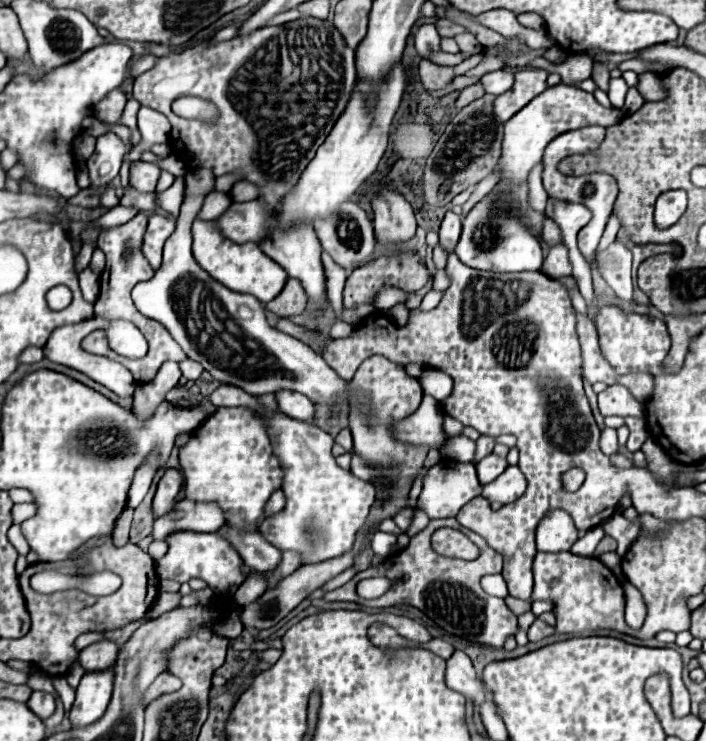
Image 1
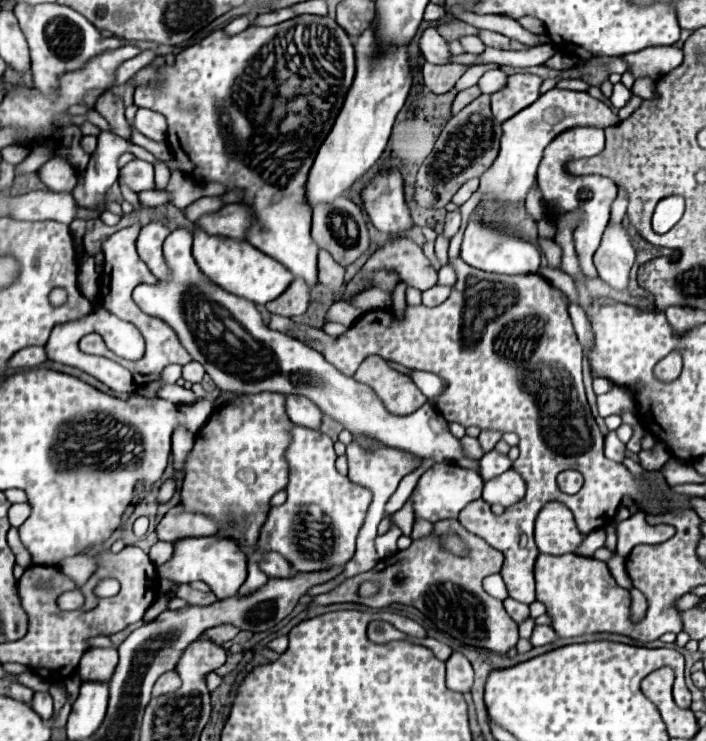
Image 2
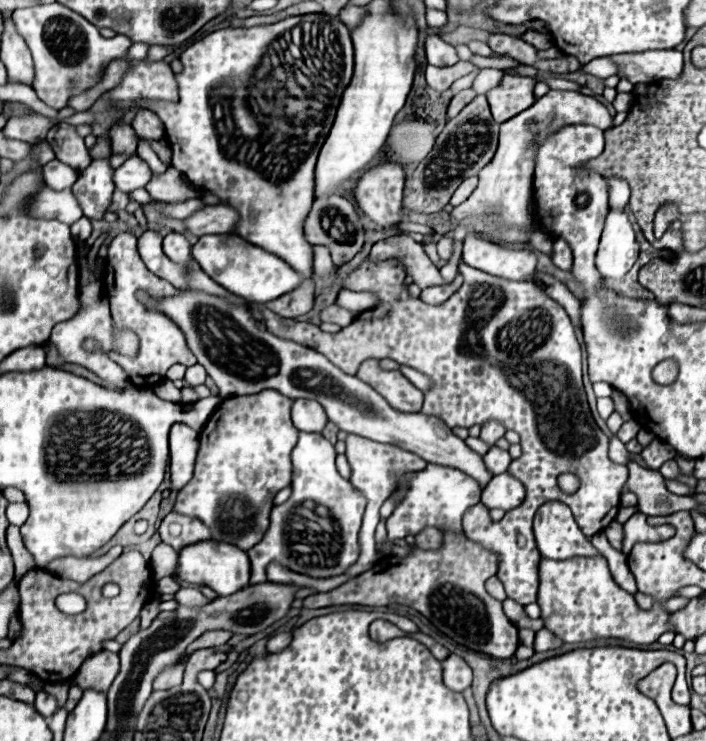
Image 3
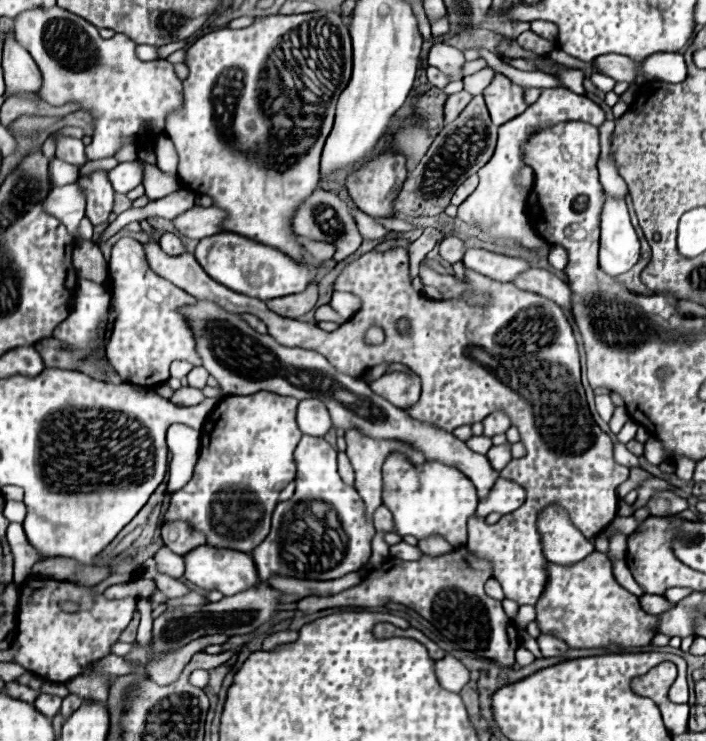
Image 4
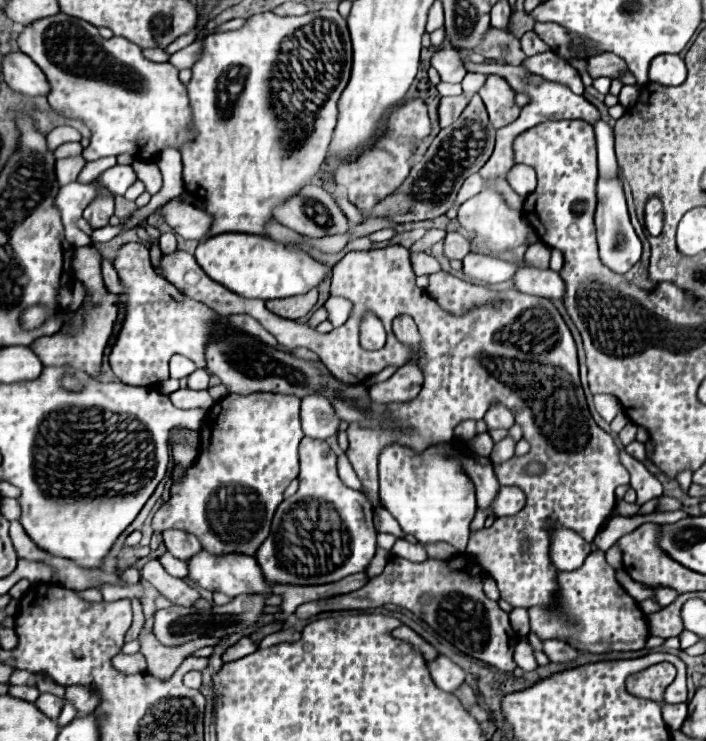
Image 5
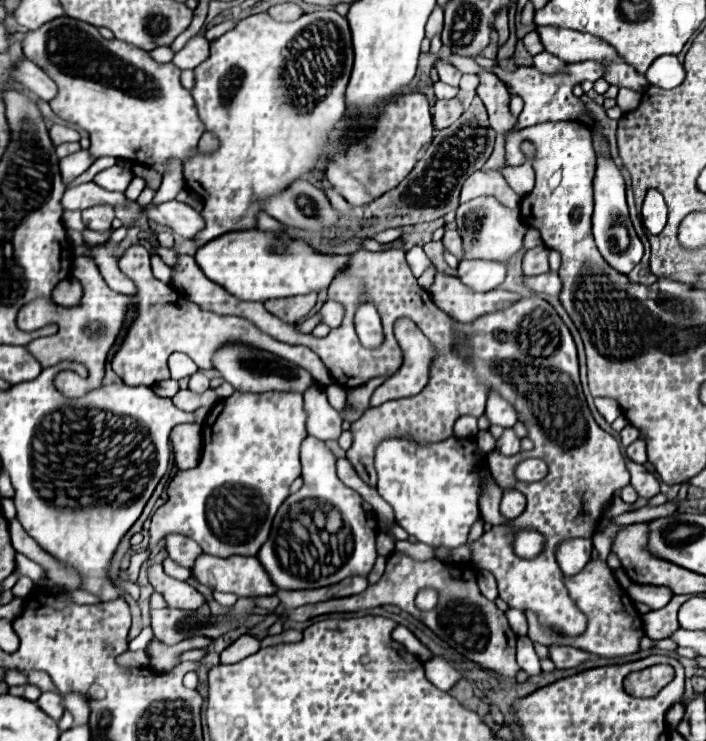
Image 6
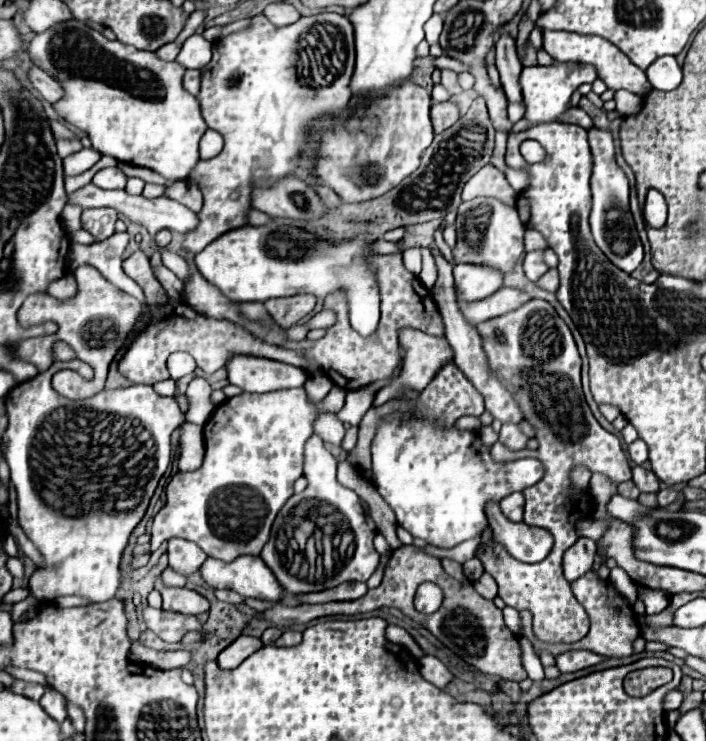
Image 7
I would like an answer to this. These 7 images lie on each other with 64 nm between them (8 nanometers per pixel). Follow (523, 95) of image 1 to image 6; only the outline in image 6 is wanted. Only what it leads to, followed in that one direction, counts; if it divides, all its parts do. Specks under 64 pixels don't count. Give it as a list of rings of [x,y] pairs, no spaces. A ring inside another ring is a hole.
[[[484,70],[478,72],[478,78],[480,78],[480,84],[478,84],[476,92],[480,94],[482,102],[488,108],[490,126],[496,132],[508,132],[510,128],[514,128],[516,118],[510,114],[510,108],[508,108],[510,94],[508,94],[504,82],[500,82],[494,74],[488,74]]]

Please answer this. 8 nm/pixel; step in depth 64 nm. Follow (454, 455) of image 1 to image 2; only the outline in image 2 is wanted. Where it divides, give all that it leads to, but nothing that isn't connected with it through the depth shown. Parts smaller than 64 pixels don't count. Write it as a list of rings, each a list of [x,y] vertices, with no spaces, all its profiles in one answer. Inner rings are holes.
[[[464,436],[460,442],[462,442],[462,446],[464,446],[464,452],[466,452],[466,456],[468,456],[468,458],[476,458],[476,460],[480,460],[480,458],[484,456],[484,452],[480,450],[482,446],[478,444],[478,438]]]

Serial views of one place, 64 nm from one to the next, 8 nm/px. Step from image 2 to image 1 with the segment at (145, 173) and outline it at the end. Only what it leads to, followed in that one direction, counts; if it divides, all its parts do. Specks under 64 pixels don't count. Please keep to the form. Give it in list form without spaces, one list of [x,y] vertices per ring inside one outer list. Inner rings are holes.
[[[150,162],[130,164],[130,184],[138,192],[154,192],[158,176],[160,176],[160,168]]]

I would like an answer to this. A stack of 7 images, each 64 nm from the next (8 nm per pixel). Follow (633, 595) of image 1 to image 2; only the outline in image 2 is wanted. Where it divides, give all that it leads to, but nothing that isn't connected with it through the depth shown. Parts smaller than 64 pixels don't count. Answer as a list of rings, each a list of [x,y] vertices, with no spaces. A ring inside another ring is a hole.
[[[632,588],[630,594],[632,594],[632,612],[634,612],[632,618],[634,618],[634,620],[640,620],[640,618],[644,616],[646,608],[648,608],[648,600],[646,600],[646,596],[640,594],[636,588]]]

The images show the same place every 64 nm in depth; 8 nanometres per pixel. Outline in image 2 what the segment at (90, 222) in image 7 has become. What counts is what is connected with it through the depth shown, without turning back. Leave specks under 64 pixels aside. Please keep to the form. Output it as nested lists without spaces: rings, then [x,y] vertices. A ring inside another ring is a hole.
[[[102,132],[98,136],[98,148],[92,154],[88,168],[84,170],[84,180],[76,184],[74,188],[74,200],[80,208],[94,208],[104,204],[104,196],[110,190],[110,186],[118,180],[118,156],[124,152],[132,152],[136,158],[146,158],[148,162],[154,162],[156,158],[148,154],[144,148],[126,144],[124,140],[112,136],[110,132]]]

